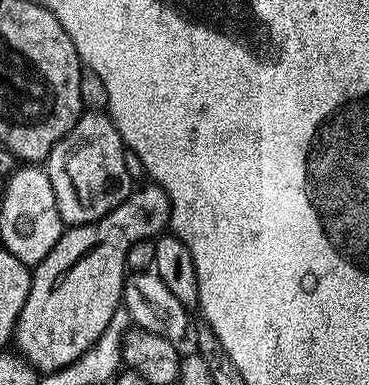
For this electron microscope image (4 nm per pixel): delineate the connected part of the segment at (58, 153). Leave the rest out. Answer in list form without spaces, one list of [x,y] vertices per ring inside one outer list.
[[[83,112],[75,127],[52,148],[45,169],[57,196],[57,208],[68,227],[96,222],[129,197],[133,181],[125,170],[123,137],[107,112]]]

